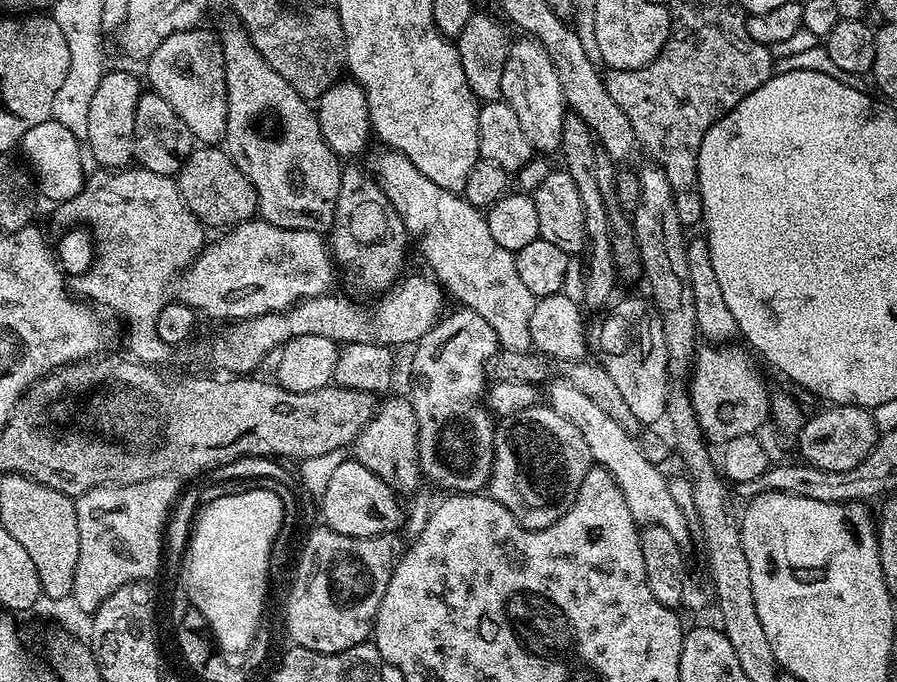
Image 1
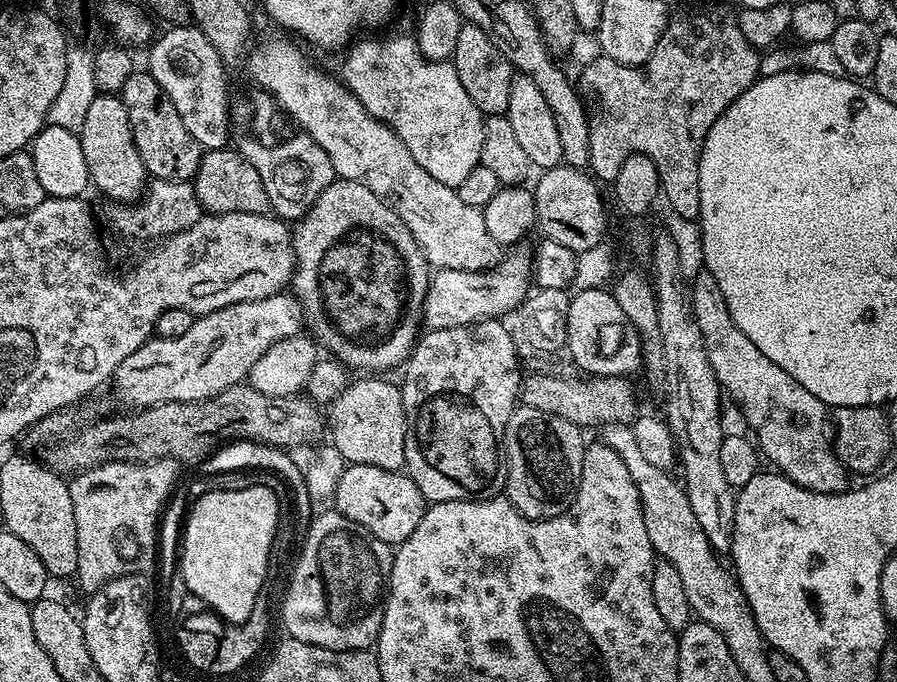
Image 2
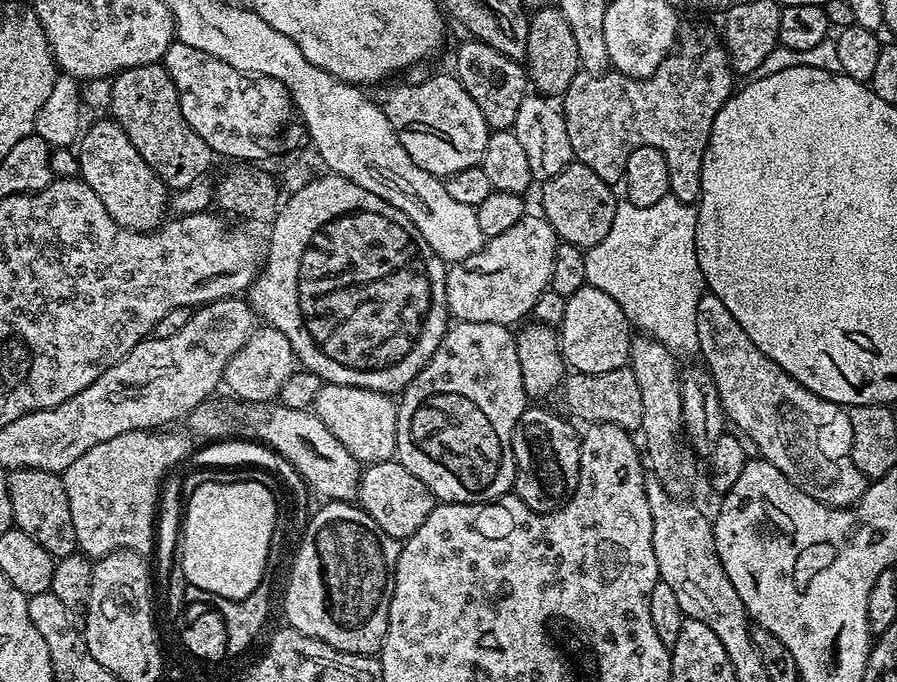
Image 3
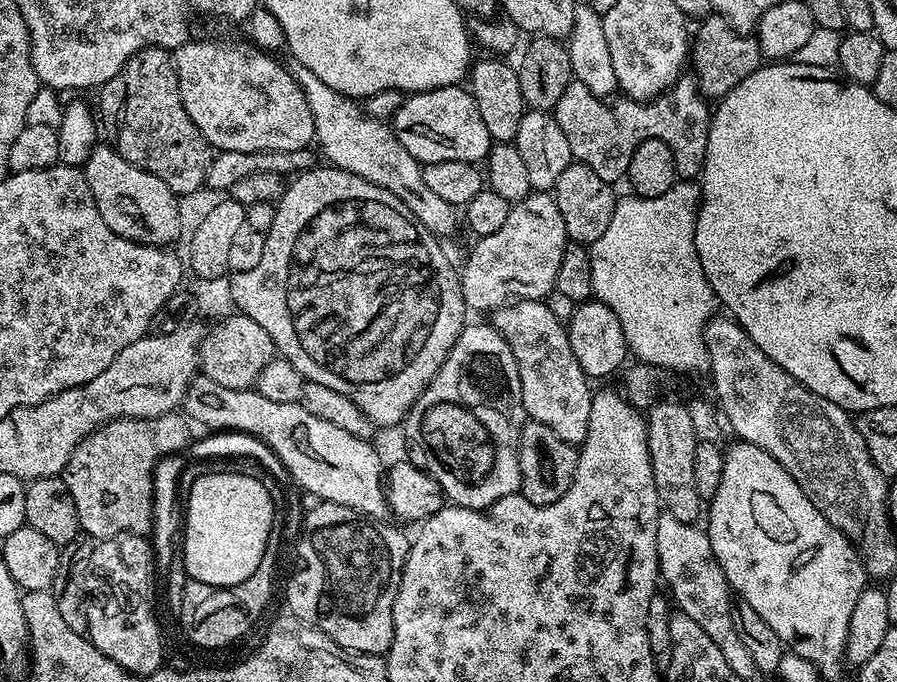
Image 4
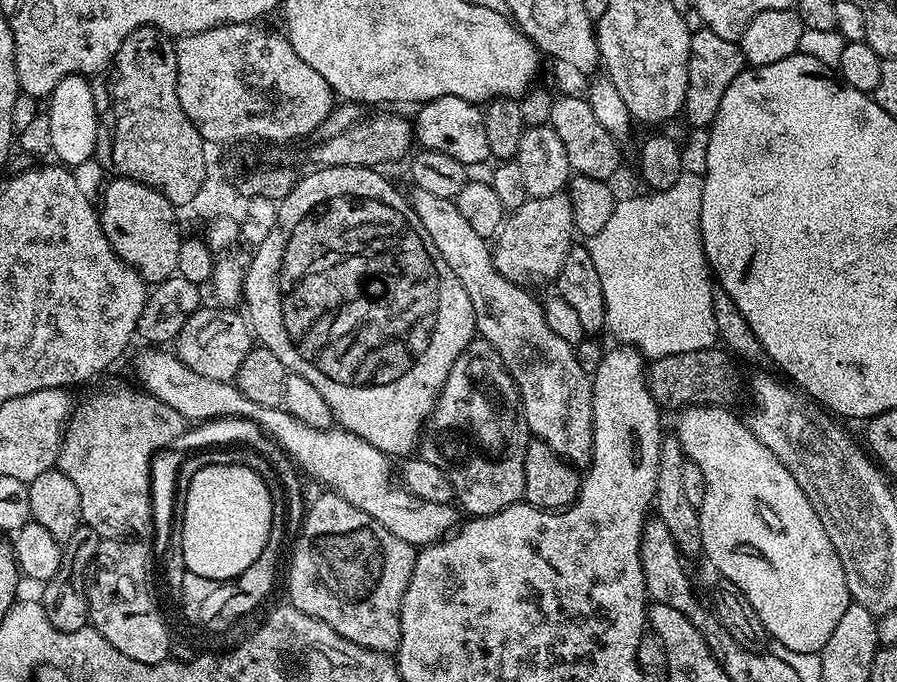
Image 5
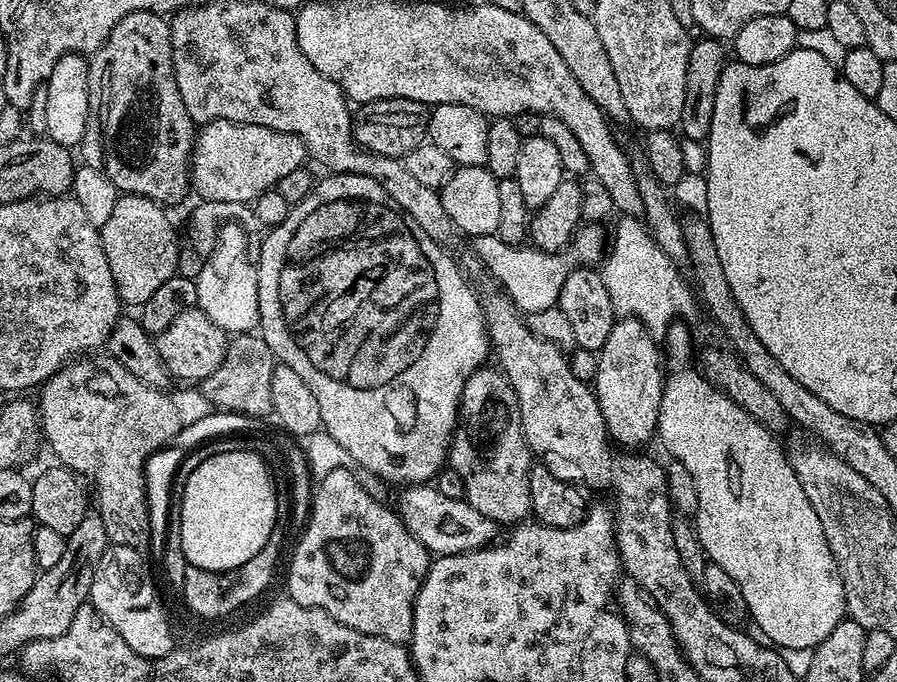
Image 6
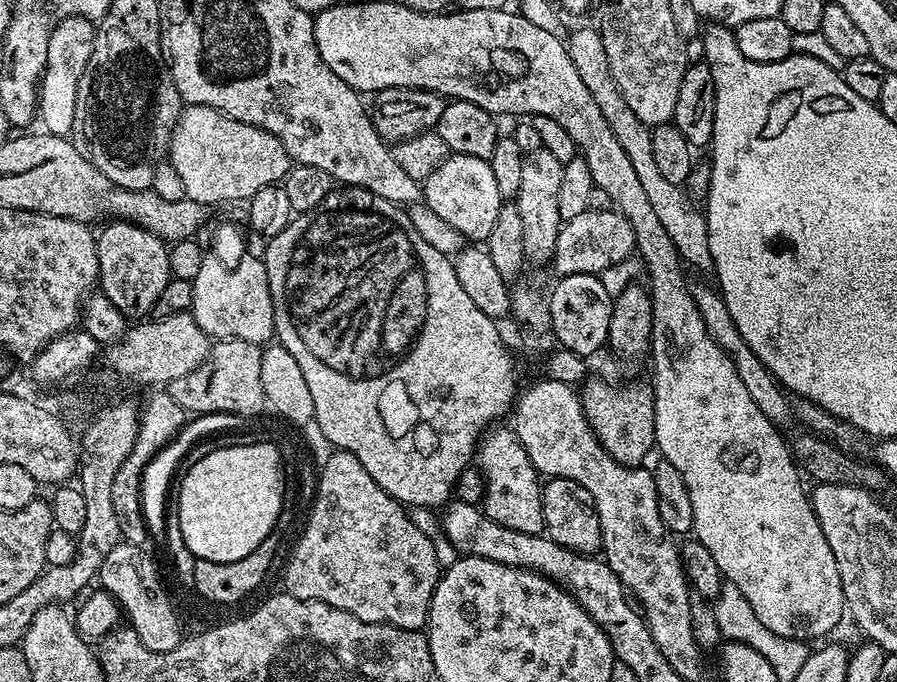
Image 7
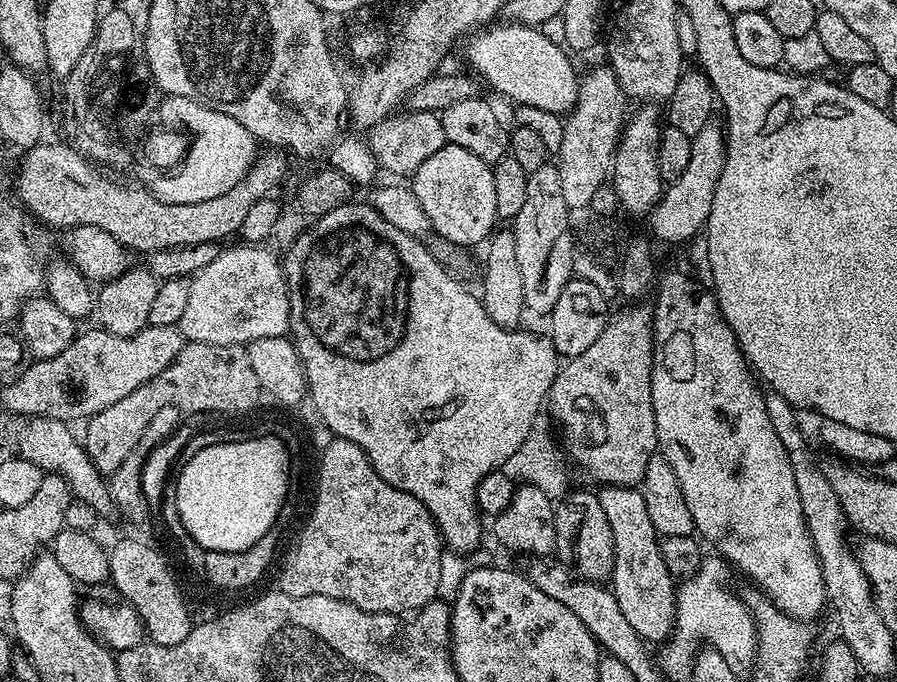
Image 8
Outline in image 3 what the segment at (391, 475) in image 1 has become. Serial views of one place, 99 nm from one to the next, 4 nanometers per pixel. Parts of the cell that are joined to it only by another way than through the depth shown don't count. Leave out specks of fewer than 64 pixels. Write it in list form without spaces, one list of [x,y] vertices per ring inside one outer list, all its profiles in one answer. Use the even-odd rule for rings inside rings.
[[[321,383],[318,398],[314,398],[311,411],[324,423],[326,430],[334,434],[334,438],[338,438],[338,442],[342,442],[342,446],[350,450],[354,459],[367,466],[395,457],[397,407],[397,401],[387,392],[366,390],[362,386]]]

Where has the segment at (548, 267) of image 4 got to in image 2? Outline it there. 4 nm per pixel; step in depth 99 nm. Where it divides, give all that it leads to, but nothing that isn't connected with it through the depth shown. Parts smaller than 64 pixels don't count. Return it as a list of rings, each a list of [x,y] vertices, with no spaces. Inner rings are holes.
[[[516,246],[491,270],[467,272],[437,268],[428,281],[428,293],[424,299],[422,324],[425,329],[446,330],[480,320],[504,318],[507,312],[515,313],[530,291],[532,279],[532,252],[524,246]]]

